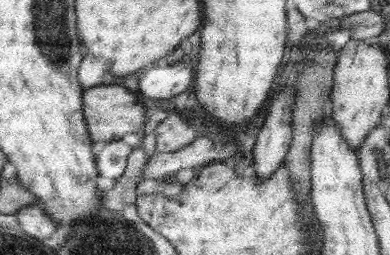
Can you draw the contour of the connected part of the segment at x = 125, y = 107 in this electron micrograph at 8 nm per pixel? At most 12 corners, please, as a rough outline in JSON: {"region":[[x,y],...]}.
{"region":[[120,85],[83,92],[93,142],[144,128],[150,112]]}

